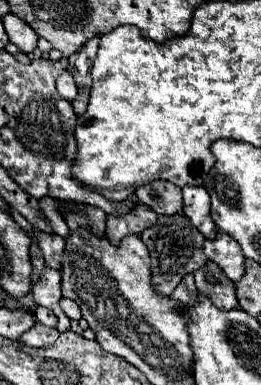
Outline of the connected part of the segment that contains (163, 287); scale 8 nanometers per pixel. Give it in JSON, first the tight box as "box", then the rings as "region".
{"box":[140,213,206,297],"region":[[[182,213],[158,217],[156,227],[148,227],[148,231],[140,235],[140,239],[152,255],[152,285],[158,295],[168,297],[186,273],[194,273],[206,263],[206,255],[202,251],[204,235],[200,235],[200,231],[192,227],[190,219]]]}

